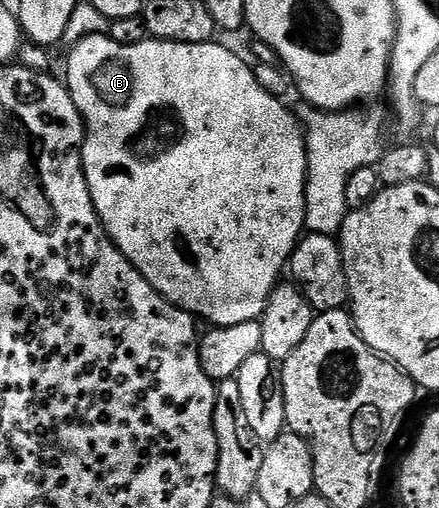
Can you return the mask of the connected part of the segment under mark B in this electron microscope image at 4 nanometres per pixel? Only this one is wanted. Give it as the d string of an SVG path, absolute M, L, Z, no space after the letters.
M108 34L88 35L74 44L69 53L67 86L85 122L85 144L81 150L83 169L91 201L114 245L164 299L182 307L198 320L206 319L206 324L215 327L260 320L271 293L282 282L284 275L281 274L286 274L293 250L301 242L307 227L305 193L309 178L309 153L298 116L294 112L292 115L281 104L284 102L258 81L252 66L248 67L235 52L220 47L217 41L168 43L147 37L139 45L119 45L119 41L109 38Z

